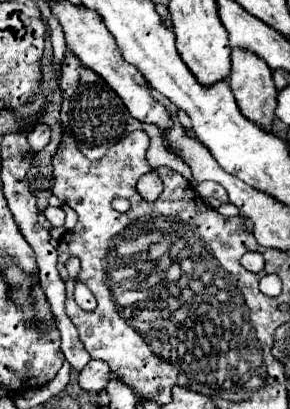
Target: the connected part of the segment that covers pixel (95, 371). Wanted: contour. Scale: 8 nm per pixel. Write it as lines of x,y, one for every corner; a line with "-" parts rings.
90,359
90,363
78,373
78,385
86,391
98,393
106,389
108,383
108,375
110,375
110,367
104,361
94,361

